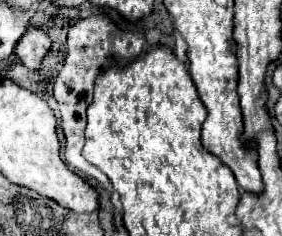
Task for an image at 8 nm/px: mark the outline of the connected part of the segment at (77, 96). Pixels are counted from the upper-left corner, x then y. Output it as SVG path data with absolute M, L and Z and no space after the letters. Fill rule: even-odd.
M89 16L81 22L77 22L71 30L69 30L69 38L67 38L67 58L65 58L65 66L59 72L57 80L55 80L55 100L59 104L59 112L61 112L61 124L63 124L63 134L65 134L65 160L67 164L71 164L77 172L95 178L99 184L107 186L109 178L95 166L91 166L83 156L81 156L81 146L83 146L83 138L77 136L73 138L73 134L85 134L85 124L87 124L87 106L93 100L93 88L95 88L95 80L113 64L117 62L119 66L127 66L131 60L139 58L141 52L145 48L145 40L141 32L125 32L119 26L115 26L107 16Z

